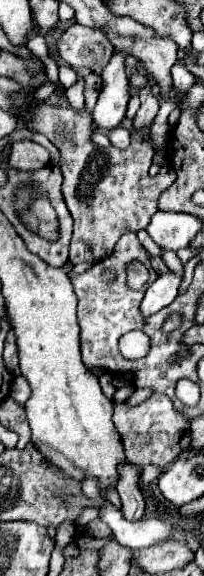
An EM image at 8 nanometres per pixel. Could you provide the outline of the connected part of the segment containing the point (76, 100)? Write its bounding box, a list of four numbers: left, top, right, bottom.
[66,75,84,111]

